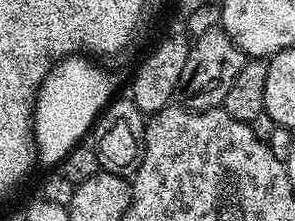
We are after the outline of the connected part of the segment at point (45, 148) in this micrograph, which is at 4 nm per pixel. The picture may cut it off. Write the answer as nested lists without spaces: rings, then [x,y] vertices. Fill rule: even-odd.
[[[70,55],[60,60],[45,77],[34,106],[33,136],[38,161],[60,165],[67,152],[78,145],[93,128],[100,113],[112,101],[113,82],[109,73],[91,64],[90,59]]]

